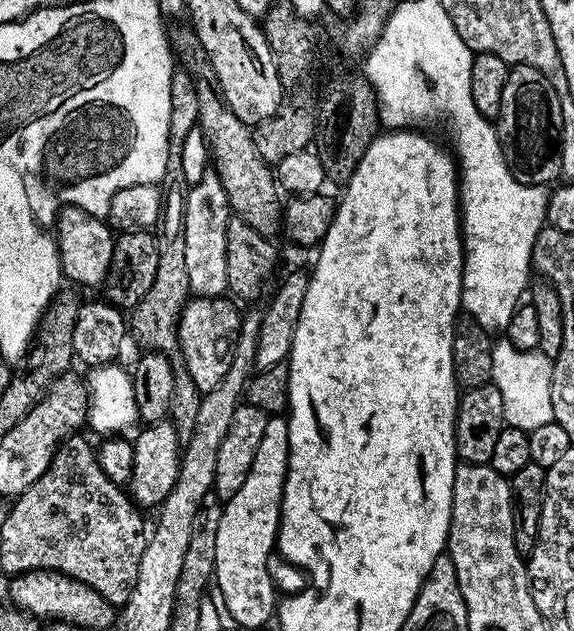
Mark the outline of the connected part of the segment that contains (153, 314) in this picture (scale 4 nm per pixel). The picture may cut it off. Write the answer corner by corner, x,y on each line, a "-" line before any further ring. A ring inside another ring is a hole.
185,69
174,70
170,83
170,117
169,117
169,163
161,182
163,190
163,214
154,230
157,247
157,276
153,287
149,287
145,299
141,299
129,313
129,333
140,345
140,350
152,353
164,353
170,357
175,372
173,379
173,403
170,420
175,422
175,430
180,442
186,443
193,435
193,425
197,419
197,407
201,396
185,367
185,355
181,353
179,342
179,316
183,307
192,296
189,283
189,271
185,268
185,207
187,206
188,183
182,168
183,141
189,131
198,124
200,103
197,102
194,76

